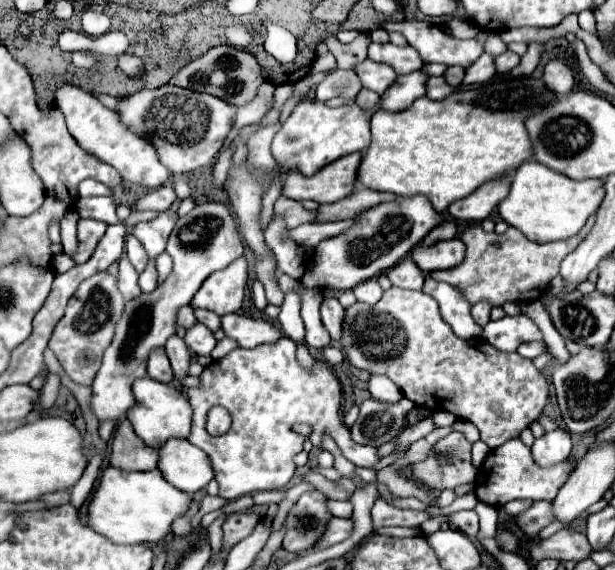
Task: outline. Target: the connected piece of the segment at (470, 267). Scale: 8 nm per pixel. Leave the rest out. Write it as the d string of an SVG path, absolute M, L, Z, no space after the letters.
M590 216L590 220L584 224L578 236L572 236L570 240L558 240L558 242L546 242L546 244L534 244L512 226L504 234L484 232L480 226L466 226L460 234L460 240L466 244L464 260L450 270L430 272L430 276L434 280L446 282L458 288L470 304L476 304L478 300L488 300L492 302L492 306L502 306L506 300L524 302L524 296L528 292L534 292L534 290L544 292L548 288L550 280L560 272L560 262L586 238L592 226L594 226L594 216Z

